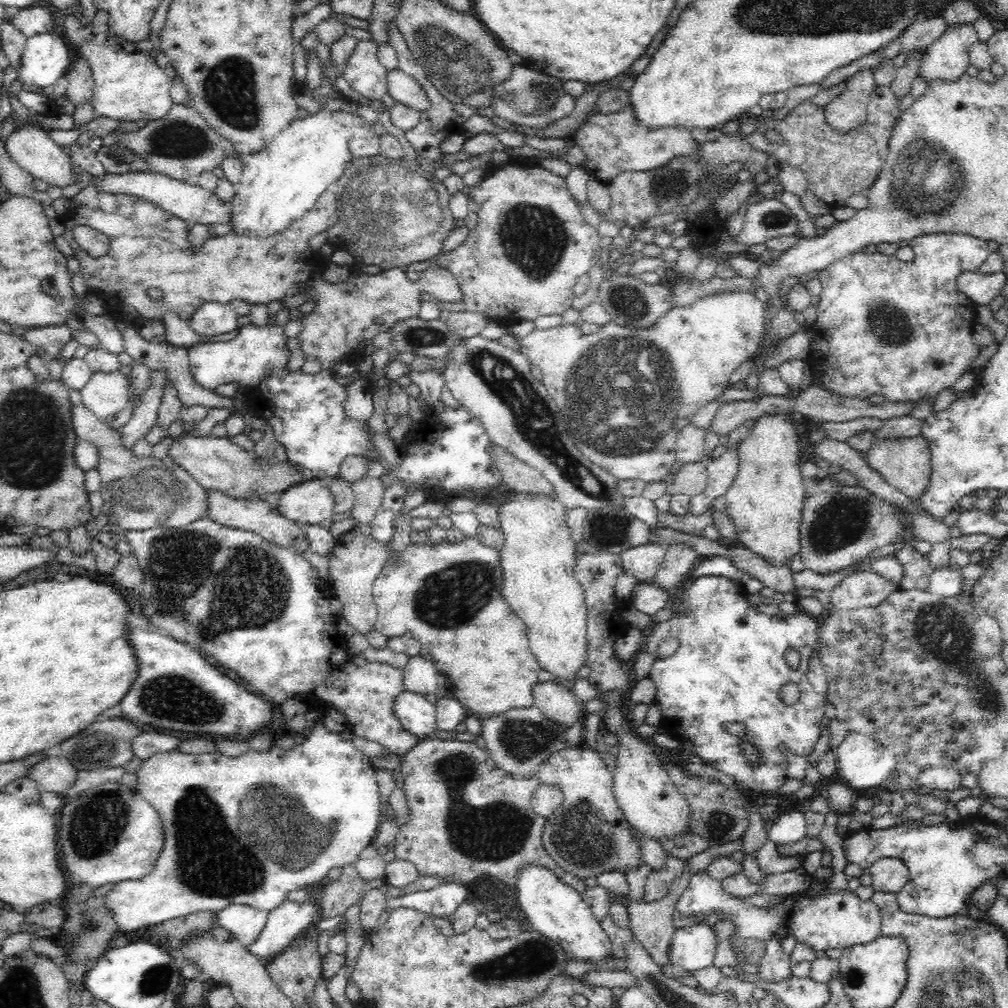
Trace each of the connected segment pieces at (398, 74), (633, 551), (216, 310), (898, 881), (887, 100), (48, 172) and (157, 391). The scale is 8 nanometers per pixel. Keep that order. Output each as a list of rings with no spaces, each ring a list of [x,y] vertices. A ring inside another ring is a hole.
[[[403,70],[387,71],[387,89],[396,103],[402,103],[414,110],[431,110],[431,102],[421,84]]]
[[[652,543],[628,548],[619,554],[622,570],[634,575],[638,582],[646,582],[660,570],[666,553],[666,546]]]
[[[211,301],[200,305],[188,320],[188,324],[196,334],[210,337],[236,331],[239,328],[236,321],[238,316],[239,314],[234,312],[230,305]]]
[[[882,858],[869,866],[876,892],[899,893],[909,881],[909,870],[904,861],[896,858]]]
[[[876,84],[867,106],[867,120],[857,130],[844,132],[832,128],[826,122],[825,107],[812,103],[812,100],[804,100],[778,120],[756,116],[756,128],[745,139],[754,150],[770,153],[773,163],[800,169],[810,192],[823,200],[831,210],[842,208],[851,196],[866,195],[880,174],[888,154],[886,144],[892,134],[892,124],[896,116],[901,114],[899,100],[888,85]],[[771,129],[784,136],[781,145],[766,141],[764,132]]]
[[[30,123],[24,124],[24,126],[15,126],[4,142],[6,152],[19,167],[28,171],[33,178],[48,182],[49,186],[65,188],[71,176],[74,176],[75,172],[70,165],[69,154],[64,153],[63,147],[50,137],[49,130],[45,130],[39,125]]]
[[[152,371],[150,382],[139,400],[140,404],[133,410],[132,417],[120,432],[120,445],[124,445],[126,449],[132,448],[140,438],[144,439],[150,430],[156,429],[158,407],[167,384],[166,373]]]

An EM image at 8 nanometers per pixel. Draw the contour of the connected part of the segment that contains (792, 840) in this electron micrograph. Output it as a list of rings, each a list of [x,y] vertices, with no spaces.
[[[802,811],[786,812],[778,816],[778,820],[767,828],[768,839],[777,847],[794,845],[807,838],[807,822]]]

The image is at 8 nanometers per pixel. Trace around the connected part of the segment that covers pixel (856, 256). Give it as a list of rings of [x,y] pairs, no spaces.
[[[936,234],[923,235],[909,240],[909,246],[914,251],[914,260],[903,262],[897,256],[887,256],[881,253],[865,254],[863,251],[854,252],[834,264],[830,264],[825,270],[818,272],[816,277],[822,283],[822,292],[815,299],[817,318],[810,325],[814,330],[814,340],[810,354],[811,382],[828,391],[844,398],[868,400],[874,394],[882,394],[885,400],[900,402],[900,400],[921,400],[928,397],[936,397],[943,390],[950,390],[958,382],[958,378],[964,374],[972,373],[973,361],[979,358],[981,348],[972,339],[973,328],[977,317],[978,304],[974,303],[966,294],[958,291],[957,276],[962,272],[978,271],[991,254],[987,242],[974,236],[960,234]]]

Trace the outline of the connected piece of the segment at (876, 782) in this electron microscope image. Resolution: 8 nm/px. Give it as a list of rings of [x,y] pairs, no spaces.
[[[850,732],[845,740],[834,750],[836,767],[839,776],[844,778],[846,786],[857,790],[880,786],[892,775],[898,774],[898,758],[882,746],[880,742],[867,735]]]

